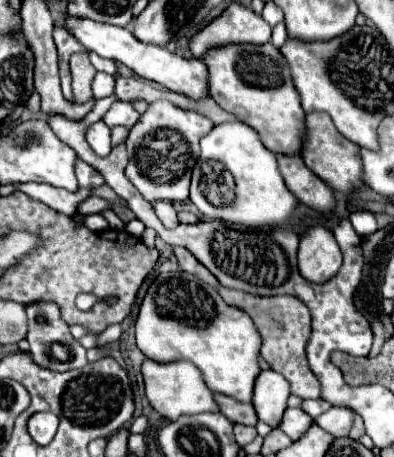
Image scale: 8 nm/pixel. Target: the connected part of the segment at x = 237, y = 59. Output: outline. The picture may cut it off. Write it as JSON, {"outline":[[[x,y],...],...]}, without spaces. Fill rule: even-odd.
{"outline":[[[230,44],[210,50],[204,58],[210,72],[210,96],[232,112],[238,120],[252,126],[264,146],[274,154],[294,156],[302,152],[306,136],[306,112],[292,82],[290,66],[274,44]]]}

